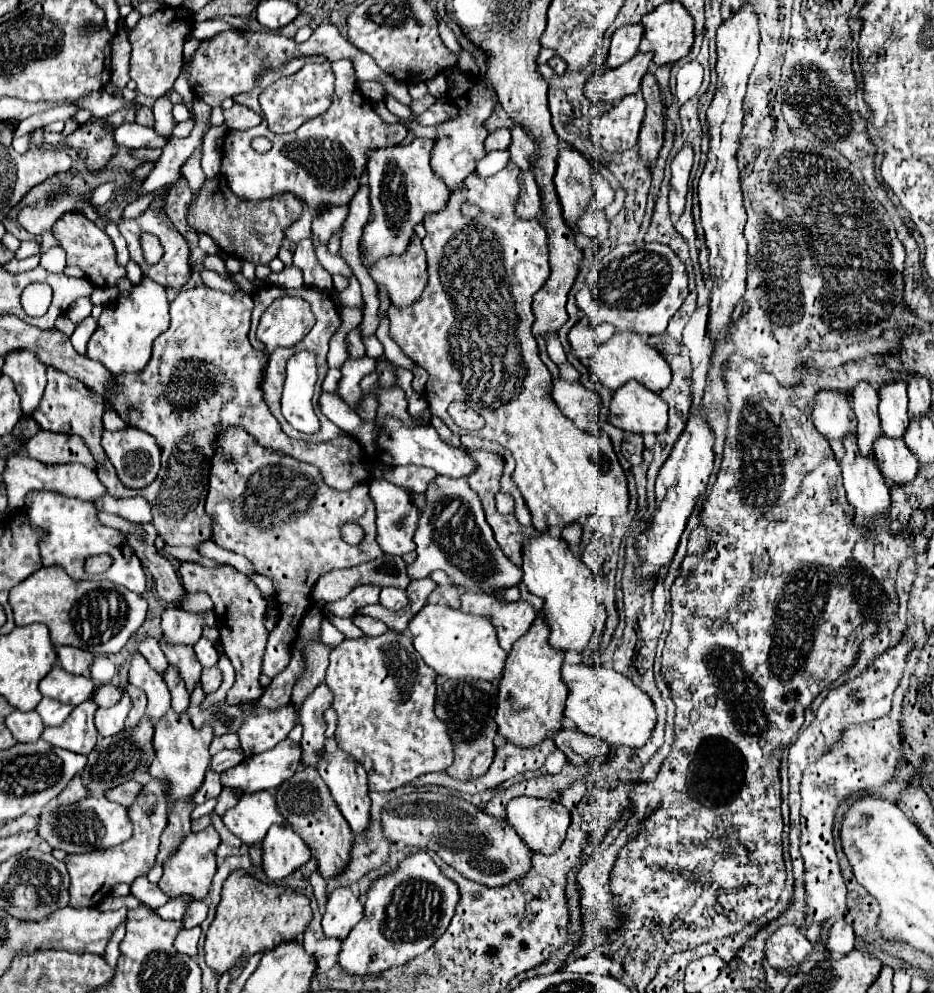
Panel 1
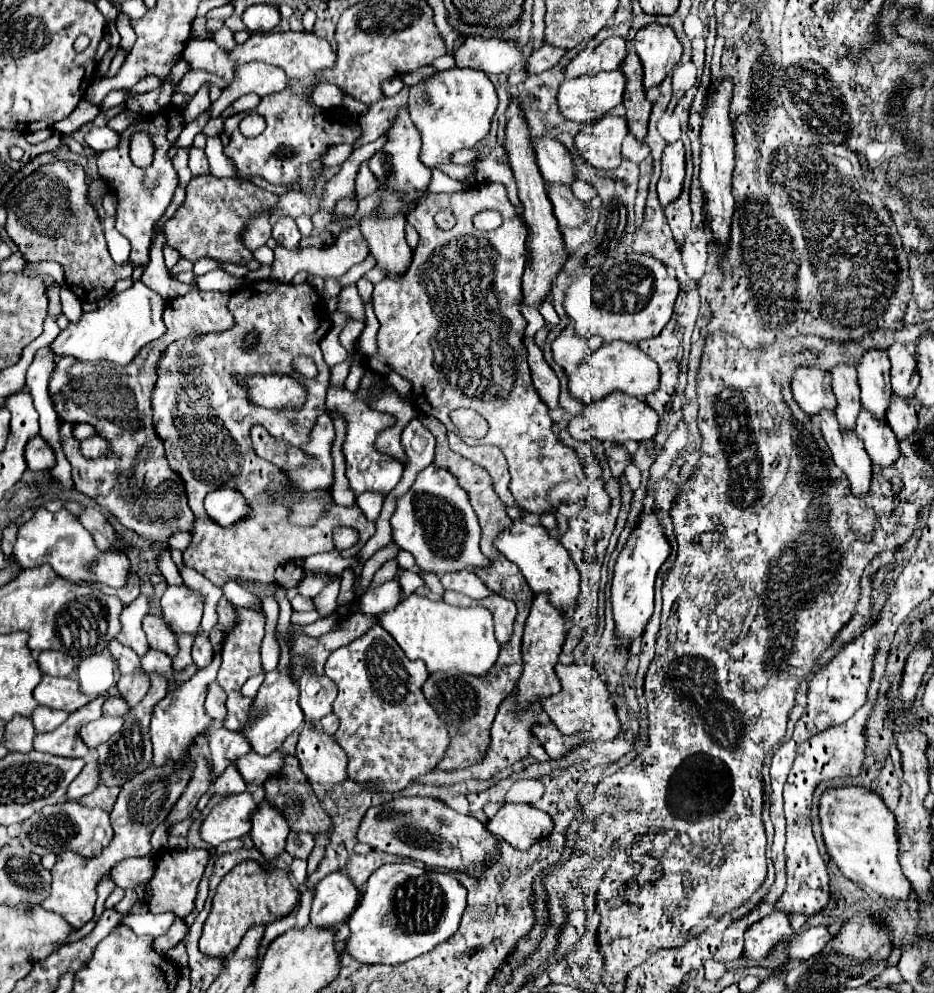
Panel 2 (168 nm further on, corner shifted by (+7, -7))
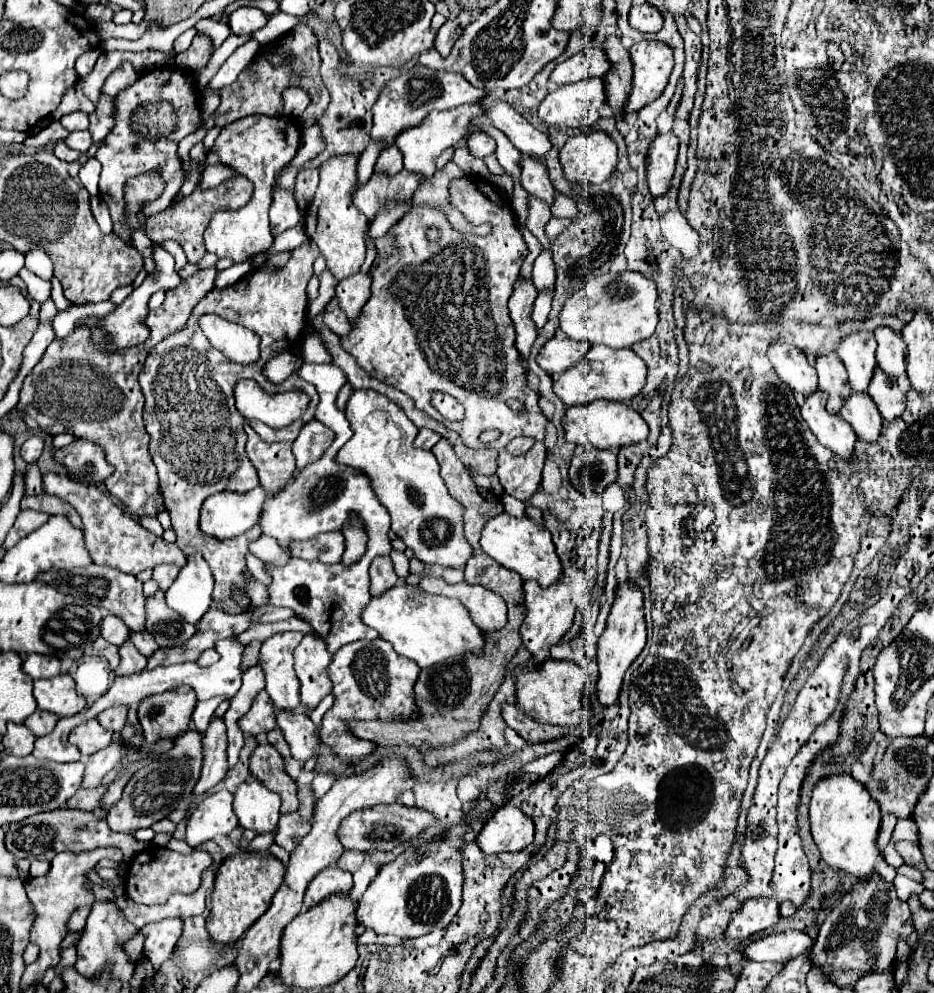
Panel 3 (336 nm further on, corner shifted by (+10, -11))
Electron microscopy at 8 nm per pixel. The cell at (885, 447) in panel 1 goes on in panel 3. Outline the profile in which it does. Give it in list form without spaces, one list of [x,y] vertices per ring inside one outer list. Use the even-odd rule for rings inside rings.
[[[851,393],[845,399],[839,415],[853,427],[857,437],[865,441],[877,441],[883,417],[877,411],[869,393]]]

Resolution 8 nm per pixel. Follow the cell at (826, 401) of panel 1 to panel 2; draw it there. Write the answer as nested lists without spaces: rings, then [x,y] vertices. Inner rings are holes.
[[[800,367],[792,377],[792,393],[800,409],[808,415],[820,415],[822,409],[836,411],[836,397],[832,393],[832,377],[816,367]]]

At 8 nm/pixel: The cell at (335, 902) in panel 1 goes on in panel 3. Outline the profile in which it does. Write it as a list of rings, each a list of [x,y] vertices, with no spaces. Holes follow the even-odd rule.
[[[327,867],[323,869],[321,873],[317,873],[309,885],[307,885],[307,891],[305,891],[305,907],[313,907],[317,905],[319,901],[323,901],[325,897],[333,895],[333,893],[339,893],[339,891],[349,891],[353,887],[353,881],[351,881],[351,873],[347,871],[341,871],[341,869],[333,869],[333,867]]]

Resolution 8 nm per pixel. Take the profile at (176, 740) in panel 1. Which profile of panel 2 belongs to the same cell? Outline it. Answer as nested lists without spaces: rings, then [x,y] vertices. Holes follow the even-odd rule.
[[[216,655],[216,659],[206,669],[198,671],[190,681],[182,683],[176,689],[176,693],[168,693],[154,707],[152,721],[150,721],[150,737],[152,737],[152,747],[154,747],[152,765],[154,767],[162,767],[168,761],[174,763],[174,769],[182,769],[184,765],[188,765],[190,745],[194,745],[194,739],[202,735],[214,721],[204,709],[204,699],[206,699],[206,687],[216,679],[218,667],[220,667],[220,655]]]

